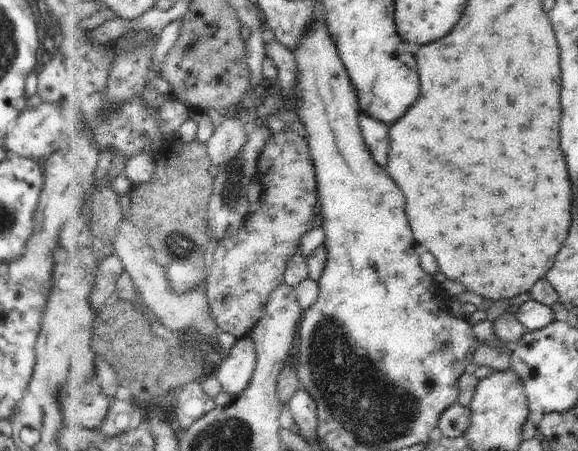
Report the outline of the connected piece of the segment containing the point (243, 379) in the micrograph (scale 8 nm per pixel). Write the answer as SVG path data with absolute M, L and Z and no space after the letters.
M250 334L237 340L228 357L218 368L217 378L225 392L234 399L251 383L259 363L259 352L254 337Z

